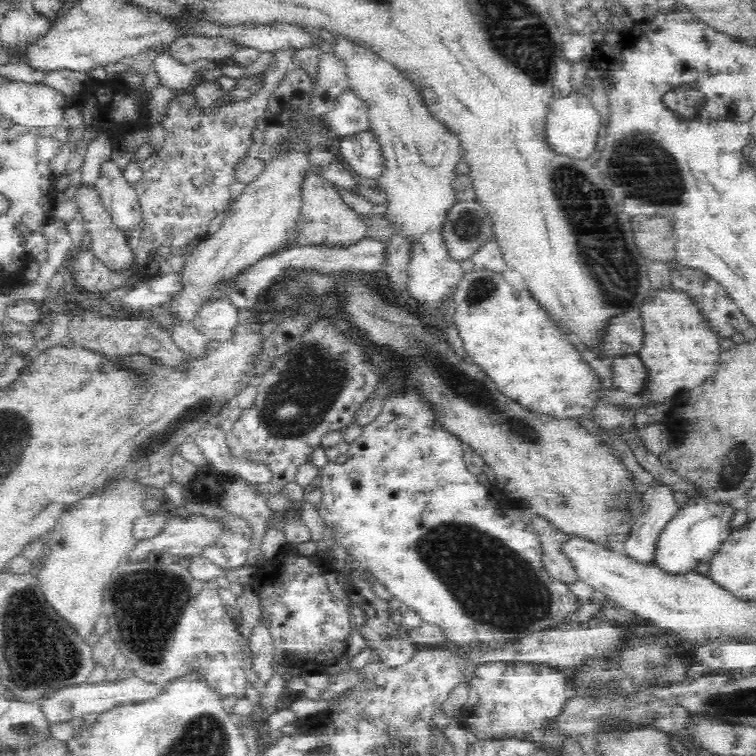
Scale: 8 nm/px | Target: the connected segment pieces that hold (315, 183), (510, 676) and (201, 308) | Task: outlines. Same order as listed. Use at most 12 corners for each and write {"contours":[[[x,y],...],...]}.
{"contours":[[[312,171],[290,246],[346,250],[362,216]],[[548,664],[470,671],[459,720],[482,743],[545,729],[569,697]],[[226,297],[205,299],[191,323],[206,339],[226,340],[238,324]]]}

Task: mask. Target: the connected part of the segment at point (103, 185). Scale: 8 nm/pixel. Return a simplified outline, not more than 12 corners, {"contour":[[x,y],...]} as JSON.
{"contour":[[114,160],[95,189],[121,233],[141,220],[137,192]]}

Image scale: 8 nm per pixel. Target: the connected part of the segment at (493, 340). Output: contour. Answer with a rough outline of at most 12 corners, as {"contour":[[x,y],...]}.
{"contour":[[463,273],[452,320],[504,396],[556,418],[597,381],[529,292]]}

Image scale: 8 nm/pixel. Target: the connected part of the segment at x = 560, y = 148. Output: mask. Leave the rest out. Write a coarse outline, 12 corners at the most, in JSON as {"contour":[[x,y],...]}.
{"contour":[[583,91],[549,106],[546,134],[556,153],[595,152],[599,113]]}

